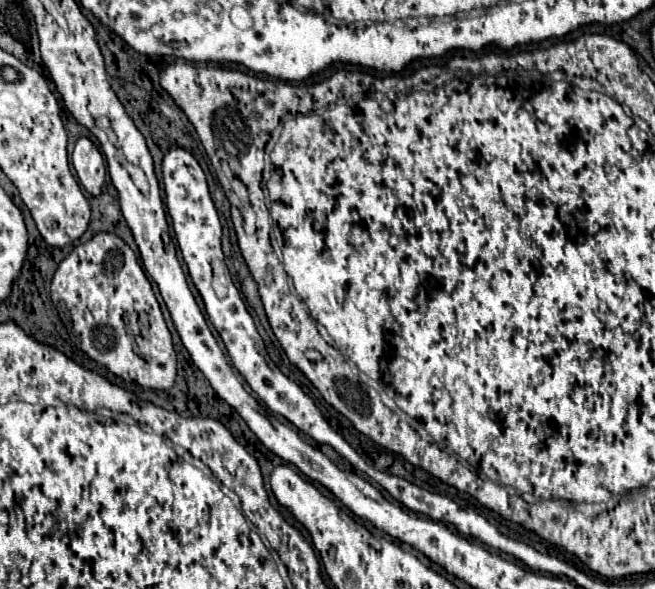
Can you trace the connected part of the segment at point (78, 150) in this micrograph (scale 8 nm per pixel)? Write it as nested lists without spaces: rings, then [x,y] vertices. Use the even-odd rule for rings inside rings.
[[[80,137],[76,141],[74,153],[72,153],[72,165],[76,169],[76,175],[82,187],[94,197],[100,195],[106,179],[106,165],[100,149],[88,137]]]

